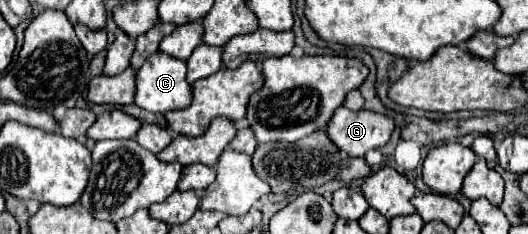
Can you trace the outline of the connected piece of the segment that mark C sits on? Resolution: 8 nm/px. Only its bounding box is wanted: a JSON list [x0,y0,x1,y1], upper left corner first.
[135,53,193,113]

